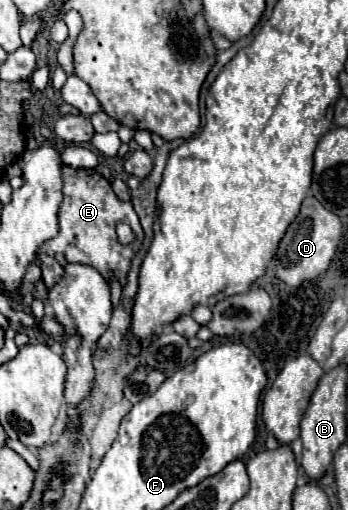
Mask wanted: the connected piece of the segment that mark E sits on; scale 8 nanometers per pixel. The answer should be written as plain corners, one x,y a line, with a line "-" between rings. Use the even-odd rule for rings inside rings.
63,165
63,203
59,209
59,235
49,239
37,253
43,269
43,281
51,289
63,275
63,267
57,263
55,255
61,253
69,263
83,263
95,267
105,279
111,279
117,275
121,285
127,279
127,271
131,267
133,255
141,249
143,243
143,229
139,223
137,213
133,211
133,205
127,201
119,201
117,195
111,189
111,183
95,169
71,169
-
117,223
127,223
137,239
129,245
121,245
117,241
115,227

